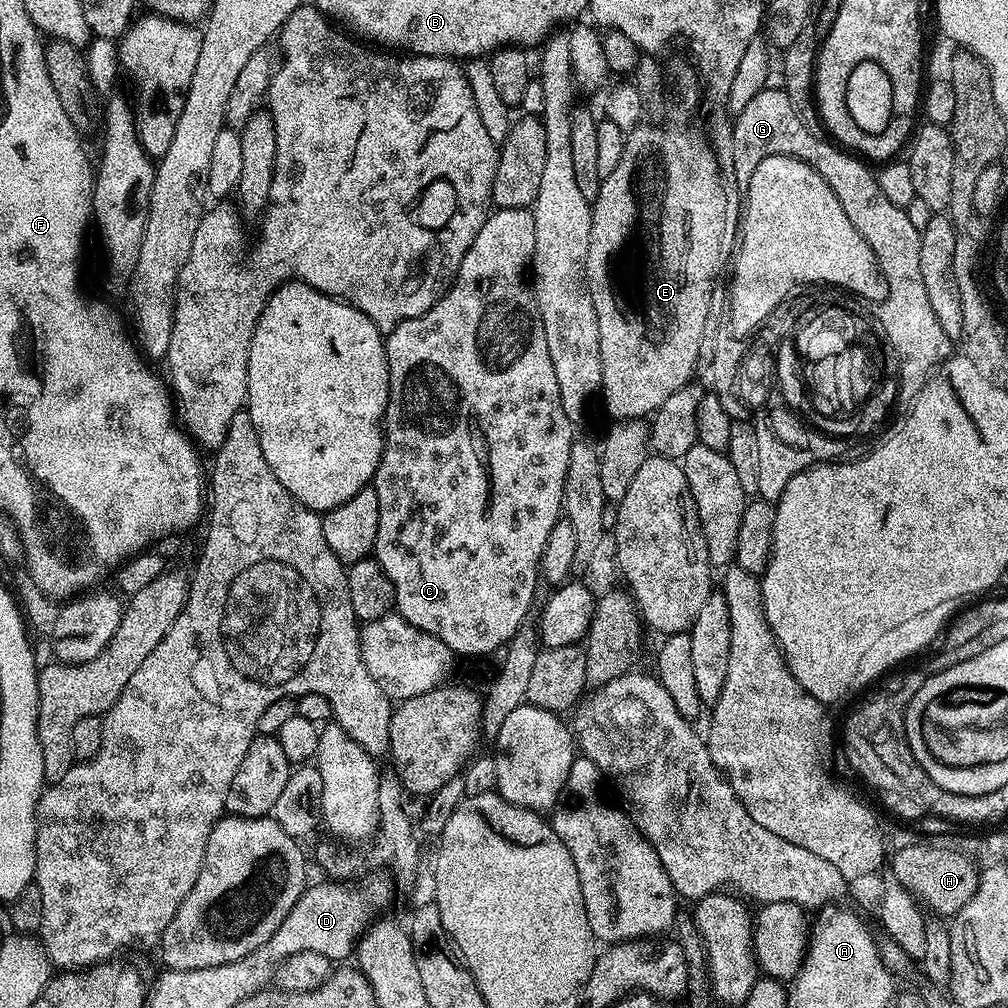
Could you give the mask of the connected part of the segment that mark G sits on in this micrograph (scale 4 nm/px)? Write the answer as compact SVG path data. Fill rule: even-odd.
M763 88L748 103L746 110L735 113L734 120L736 125L730 138L735 142L734 178L740 185L747 185L758 162L771 156L792 156L806 162L823 178L826 186L834 190L834 198L842 202L846 218L850 218L854 230L858 230L858 234L866 238L870 250L874 250L888 287L888 297L880 301L884 305L884 324L880 328L888 328L888 336L892 336L893 344L901 352L894 360L899 391L909 392L909 397L914 398L927 382L930 372L939 368L954 352L954 344L948 340L946 330L942 330L938 318L934 318L926 285L922 282L922 261L918 258L920 229L911 224L905 209L894 206L894 202L889 202L886 194L882 194L876 172L868 169L871 167L859 155L837 146L823 135L806 130L806 122L798 118L783 89Z

